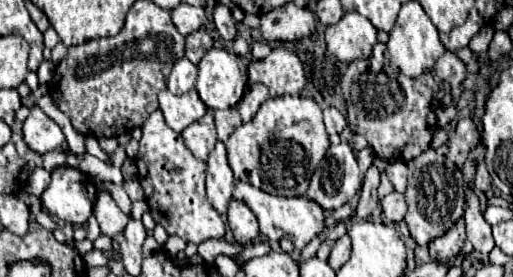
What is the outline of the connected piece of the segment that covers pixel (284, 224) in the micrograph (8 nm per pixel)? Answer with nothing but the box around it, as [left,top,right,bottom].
[232,182,324,250]

